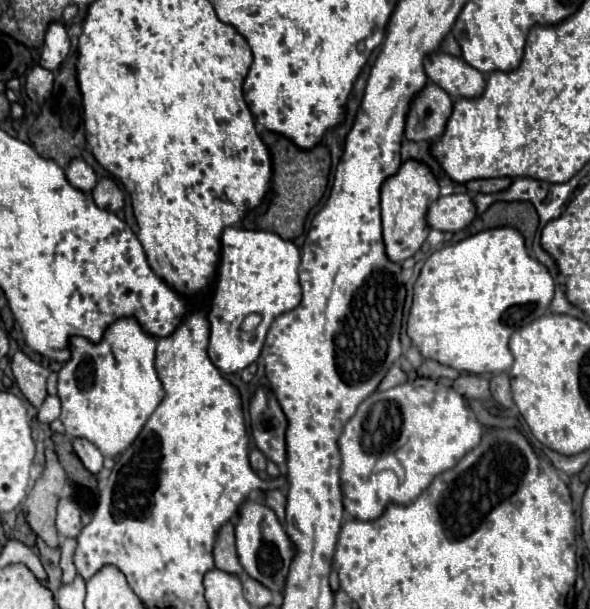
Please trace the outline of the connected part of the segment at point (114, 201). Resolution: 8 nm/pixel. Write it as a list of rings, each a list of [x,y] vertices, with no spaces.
[[[112,178],[98,180],[96,188],[92,190],[92,198],[100,208],[110,210],[110,212],[118,212],[124,206],[122,190],[118,188],[118,184]]]

